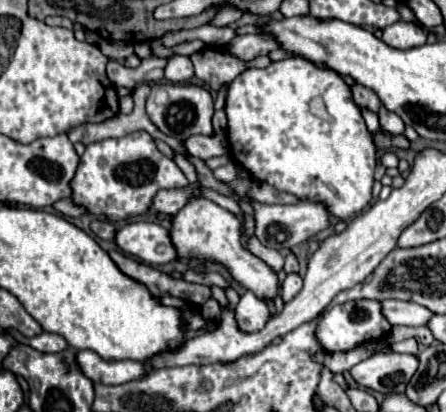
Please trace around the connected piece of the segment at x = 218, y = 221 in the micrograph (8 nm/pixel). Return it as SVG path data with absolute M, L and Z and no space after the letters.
M193 199L185 209L181 209L181 221L177 221L177 237L173 237L173 245L179 257L189 259L209 259L223 263L233 279L241 283L245 289L253 291L259 299L277 295L277 275L253 253L241 247L241 221L231 211L219 207L209 199Z

